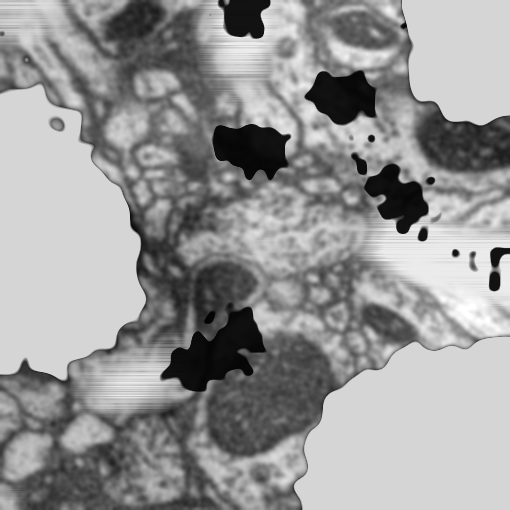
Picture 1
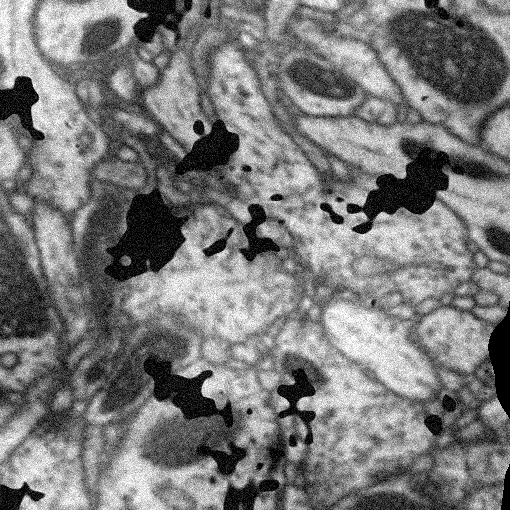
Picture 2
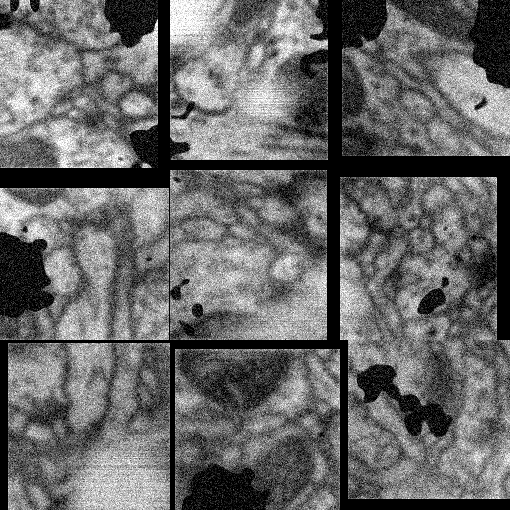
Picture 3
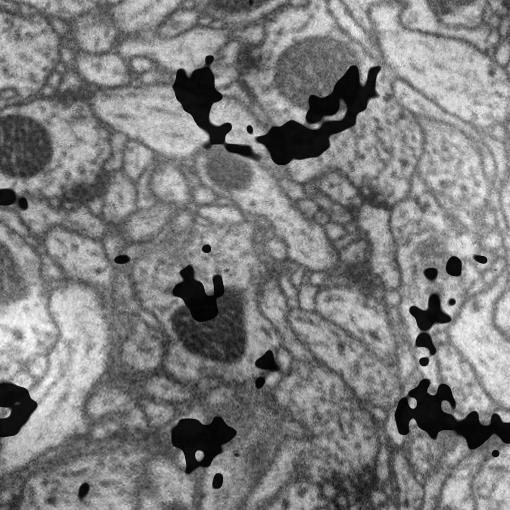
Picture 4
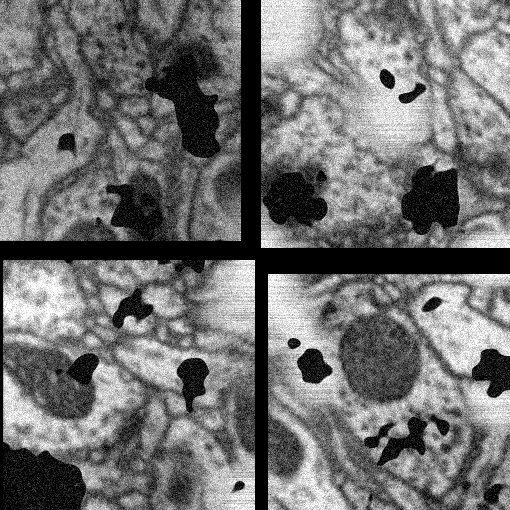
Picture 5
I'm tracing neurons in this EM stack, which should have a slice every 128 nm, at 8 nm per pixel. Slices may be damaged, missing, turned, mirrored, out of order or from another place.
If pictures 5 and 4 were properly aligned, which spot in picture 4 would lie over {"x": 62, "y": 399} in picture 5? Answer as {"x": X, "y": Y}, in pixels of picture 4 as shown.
{"x": 20, "y": 156}

